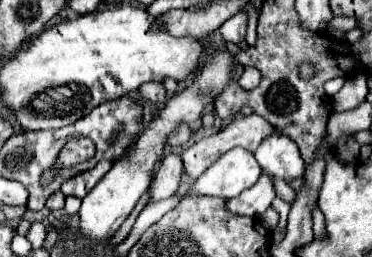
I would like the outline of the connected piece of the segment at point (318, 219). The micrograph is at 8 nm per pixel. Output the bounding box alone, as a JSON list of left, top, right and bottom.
[312,205,326,239]

